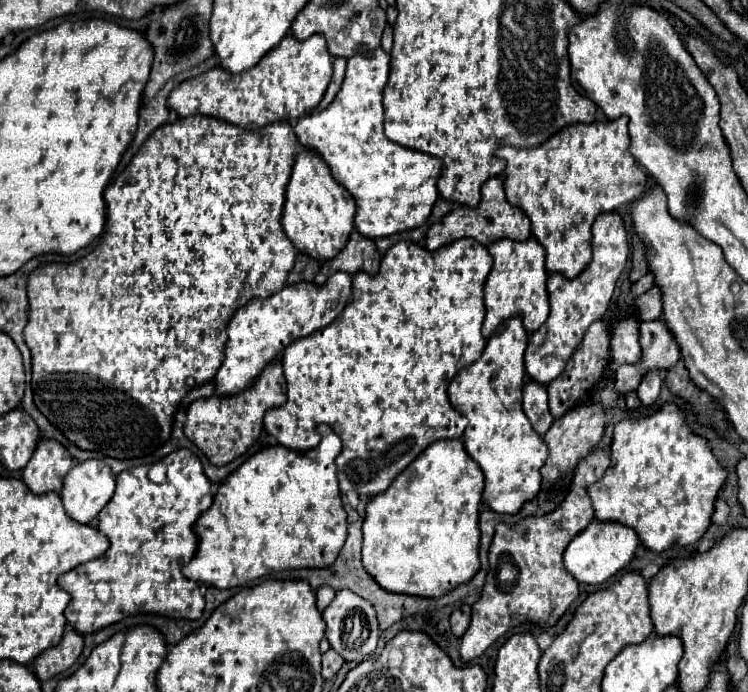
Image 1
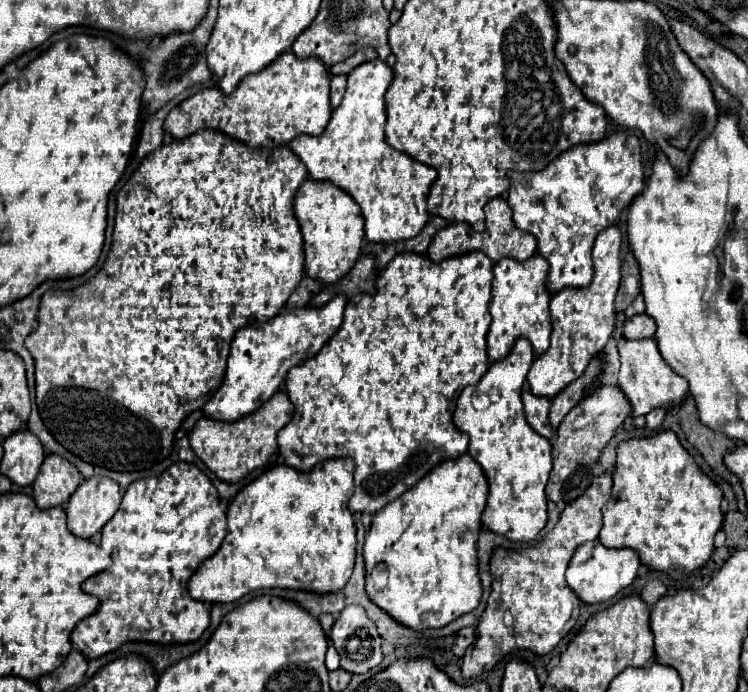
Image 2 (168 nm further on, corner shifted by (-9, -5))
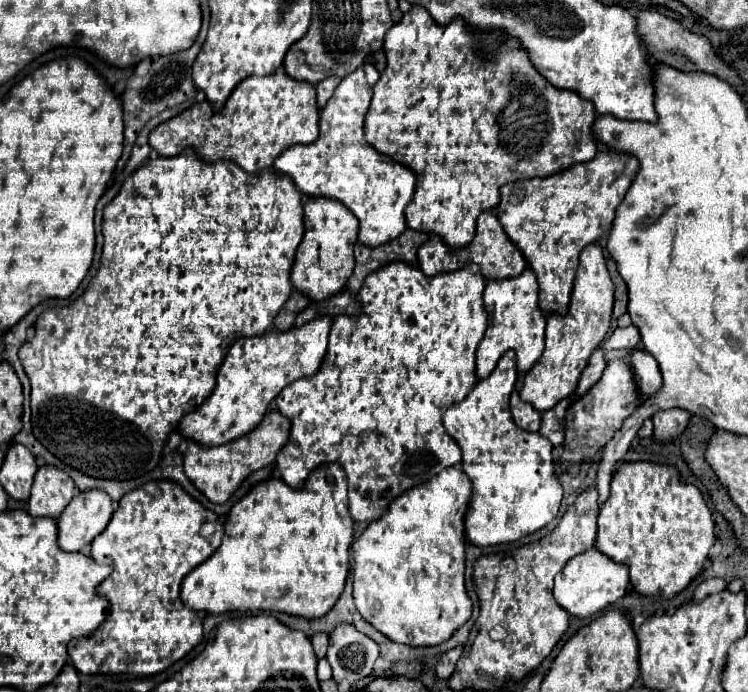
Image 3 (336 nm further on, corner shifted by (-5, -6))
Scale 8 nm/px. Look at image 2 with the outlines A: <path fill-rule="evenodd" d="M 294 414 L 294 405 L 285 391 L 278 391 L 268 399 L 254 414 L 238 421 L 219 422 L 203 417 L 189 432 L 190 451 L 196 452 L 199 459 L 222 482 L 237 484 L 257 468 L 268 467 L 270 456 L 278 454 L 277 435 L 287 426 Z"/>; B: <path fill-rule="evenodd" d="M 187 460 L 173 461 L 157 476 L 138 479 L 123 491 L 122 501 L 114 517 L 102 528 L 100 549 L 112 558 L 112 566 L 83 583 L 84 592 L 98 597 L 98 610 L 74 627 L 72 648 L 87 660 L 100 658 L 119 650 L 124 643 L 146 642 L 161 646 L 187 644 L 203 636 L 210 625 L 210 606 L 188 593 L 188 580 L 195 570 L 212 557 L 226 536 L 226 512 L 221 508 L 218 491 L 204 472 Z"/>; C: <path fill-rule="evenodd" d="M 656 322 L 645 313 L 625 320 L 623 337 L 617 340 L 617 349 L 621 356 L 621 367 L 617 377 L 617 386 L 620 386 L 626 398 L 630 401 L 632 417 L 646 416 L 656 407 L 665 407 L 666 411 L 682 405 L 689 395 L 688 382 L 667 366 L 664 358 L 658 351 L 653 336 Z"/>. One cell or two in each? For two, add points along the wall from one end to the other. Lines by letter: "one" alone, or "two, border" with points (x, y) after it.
A: one
B: one
C: two, border (622, 337), (626, 339), (652, 338)

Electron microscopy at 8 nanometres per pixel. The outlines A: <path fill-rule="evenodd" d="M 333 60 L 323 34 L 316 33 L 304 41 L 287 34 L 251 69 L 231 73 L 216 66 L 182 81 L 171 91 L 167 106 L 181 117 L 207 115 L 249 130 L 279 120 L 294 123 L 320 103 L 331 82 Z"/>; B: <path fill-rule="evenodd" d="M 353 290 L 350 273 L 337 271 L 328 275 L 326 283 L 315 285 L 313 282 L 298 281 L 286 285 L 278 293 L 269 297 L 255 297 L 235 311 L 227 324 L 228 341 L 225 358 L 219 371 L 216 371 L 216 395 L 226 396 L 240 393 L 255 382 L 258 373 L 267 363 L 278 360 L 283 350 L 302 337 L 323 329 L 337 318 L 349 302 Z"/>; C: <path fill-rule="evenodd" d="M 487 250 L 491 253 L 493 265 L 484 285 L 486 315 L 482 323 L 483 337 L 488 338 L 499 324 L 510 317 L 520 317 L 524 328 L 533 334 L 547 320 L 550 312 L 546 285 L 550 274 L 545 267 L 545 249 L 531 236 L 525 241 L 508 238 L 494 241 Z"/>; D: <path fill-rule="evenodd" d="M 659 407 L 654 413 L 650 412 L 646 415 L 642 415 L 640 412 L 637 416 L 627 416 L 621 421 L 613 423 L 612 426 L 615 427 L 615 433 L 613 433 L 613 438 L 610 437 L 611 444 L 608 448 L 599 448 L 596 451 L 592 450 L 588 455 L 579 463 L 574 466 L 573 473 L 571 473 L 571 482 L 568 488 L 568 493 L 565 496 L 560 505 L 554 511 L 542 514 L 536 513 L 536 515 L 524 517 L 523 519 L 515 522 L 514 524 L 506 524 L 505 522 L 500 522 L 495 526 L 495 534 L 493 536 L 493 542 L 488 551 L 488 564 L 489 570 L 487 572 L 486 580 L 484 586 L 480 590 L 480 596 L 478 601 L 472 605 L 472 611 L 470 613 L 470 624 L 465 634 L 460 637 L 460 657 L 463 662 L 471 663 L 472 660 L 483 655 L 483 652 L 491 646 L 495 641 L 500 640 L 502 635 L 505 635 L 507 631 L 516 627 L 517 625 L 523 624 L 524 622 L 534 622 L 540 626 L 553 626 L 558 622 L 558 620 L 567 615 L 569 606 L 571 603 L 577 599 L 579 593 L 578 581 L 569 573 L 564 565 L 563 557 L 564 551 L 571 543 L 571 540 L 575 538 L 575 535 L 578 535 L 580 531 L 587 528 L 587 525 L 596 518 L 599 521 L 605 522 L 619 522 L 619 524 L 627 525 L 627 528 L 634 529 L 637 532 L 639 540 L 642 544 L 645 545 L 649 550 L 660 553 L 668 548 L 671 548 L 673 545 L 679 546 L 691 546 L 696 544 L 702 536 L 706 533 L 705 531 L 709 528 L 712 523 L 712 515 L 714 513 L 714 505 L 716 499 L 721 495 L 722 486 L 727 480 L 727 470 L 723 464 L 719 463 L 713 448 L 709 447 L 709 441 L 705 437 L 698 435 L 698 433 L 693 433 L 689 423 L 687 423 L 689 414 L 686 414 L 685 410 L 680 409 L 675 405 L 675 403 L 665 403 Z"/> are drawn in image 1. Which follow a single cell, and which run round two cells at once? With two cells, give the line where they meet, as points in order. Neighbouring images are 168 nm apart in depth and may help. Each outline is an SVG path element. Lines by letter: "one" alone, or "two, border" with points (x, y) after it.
A: one
B: one
C: one
D: two, border (609, 447), (610, 458), (607, 468), (587, 489), (595, 517)

